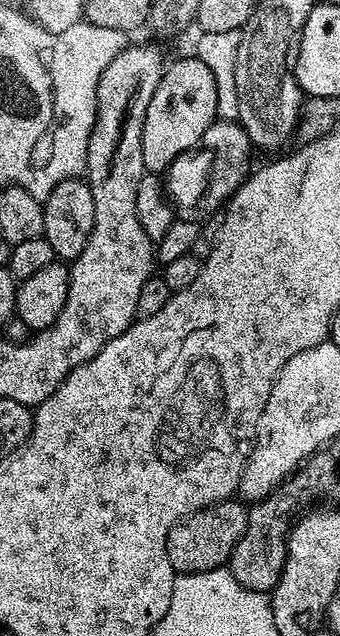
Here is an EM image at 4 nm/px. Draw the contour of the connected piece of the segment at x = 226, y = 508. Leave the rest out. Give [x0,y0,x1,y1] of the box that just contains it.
[167,497,248,575]

